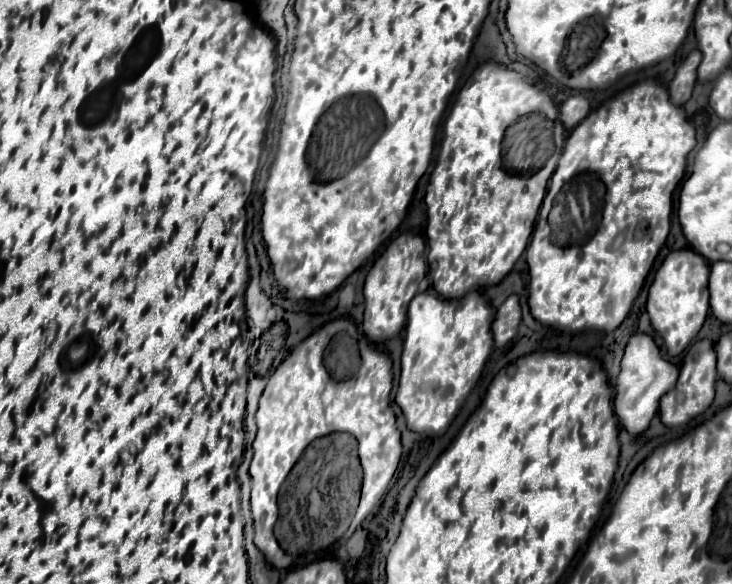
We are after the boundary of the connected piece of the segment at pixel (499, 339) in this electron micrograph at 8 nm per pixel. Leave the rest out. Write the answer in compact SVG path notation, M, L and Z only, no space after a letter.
M512 294L504 300L504 304L496 310L494 316L494 324L492 324L492 332L494 332L494 342L496 346L504 346L506 342L510 342L520 326L520 304L518 304L518 296Z

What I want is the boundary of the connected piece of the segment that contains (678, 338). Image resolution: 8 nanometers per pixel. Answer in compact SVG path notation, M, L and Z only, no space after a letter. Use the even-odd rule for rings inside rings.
M694 250L670 252L654 274L648 290L646 312L654 330L664 338L668 354L678 356L698 334L708 316L708 272L710 264Z

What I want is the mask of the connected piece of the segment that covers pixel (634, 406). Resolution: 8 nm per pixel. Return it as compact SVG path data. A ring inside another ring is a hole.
M648 334L630 336L620 366L622 366L622 370L616 380L614 412L620 420L620 424L630 434L640 434L648 428L652 416L656 414L660 398L674 388L674 382L678 380L678 368L660 356L660 348Z

